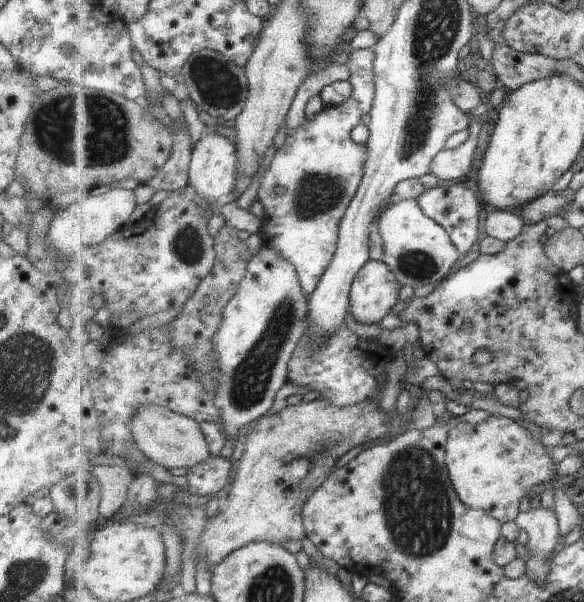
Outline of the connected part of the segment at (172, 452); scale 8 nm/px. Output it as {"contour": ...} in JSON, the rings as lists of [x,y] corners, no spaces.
{"contour":[[[160,404],[142,406],[133,415],[133,420],[130,420],[129,430],[134,436],[138,449],[146,458],[166,469],[176,469],[176,467],[190,469],[205,462],[211,455],[211,449],[199,422]]]}

